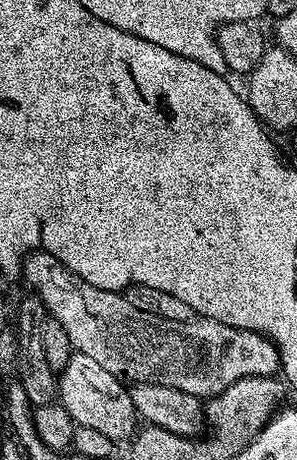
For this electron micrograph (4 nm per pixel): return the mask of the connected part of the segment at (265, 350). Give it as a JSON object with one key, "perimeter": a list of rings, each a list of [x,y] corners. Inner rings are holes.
{"perimeter":[[[35,250],[26,255],[22,263],[22,278],[34,289],[31,291],[36,297],[46,305],[47,315],[58,320],[65,332],[68,332],[68,340],[73,349],[84,356],[92,356],[92,360],[97,360],[117,378],[129,380],[131,383],[142,381],[144,384],[162,384],[209,400],[224,393],[229,386],[236,384],[236,380],[252,376],[274,376],[279,373],[278,349],[264,335],[251,330],[237,330],[211,318],[195,316],[187,322],[181,322],[142,312],[130,305],[125,293],[101,290],[88,284],[88,280],[80,280],[80,276],[64,268],[64,264],[60,264],[60,260],[56,260],[56,256],[52,256],[47,250]]]}

